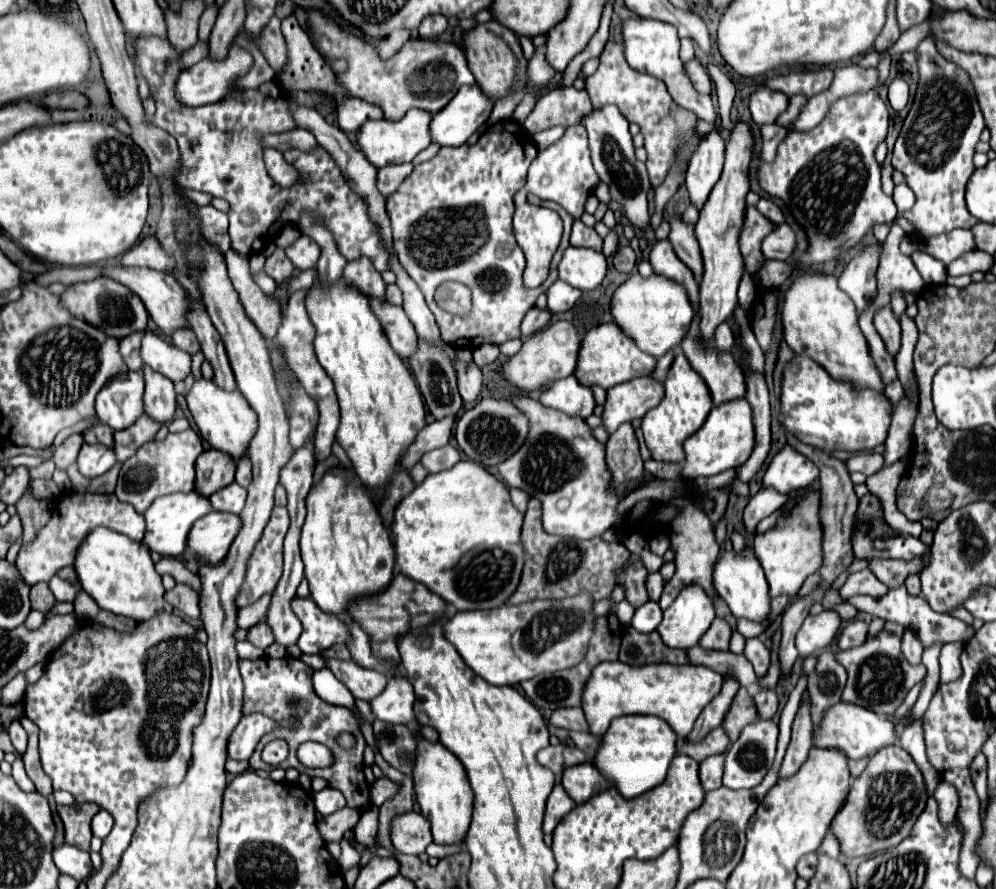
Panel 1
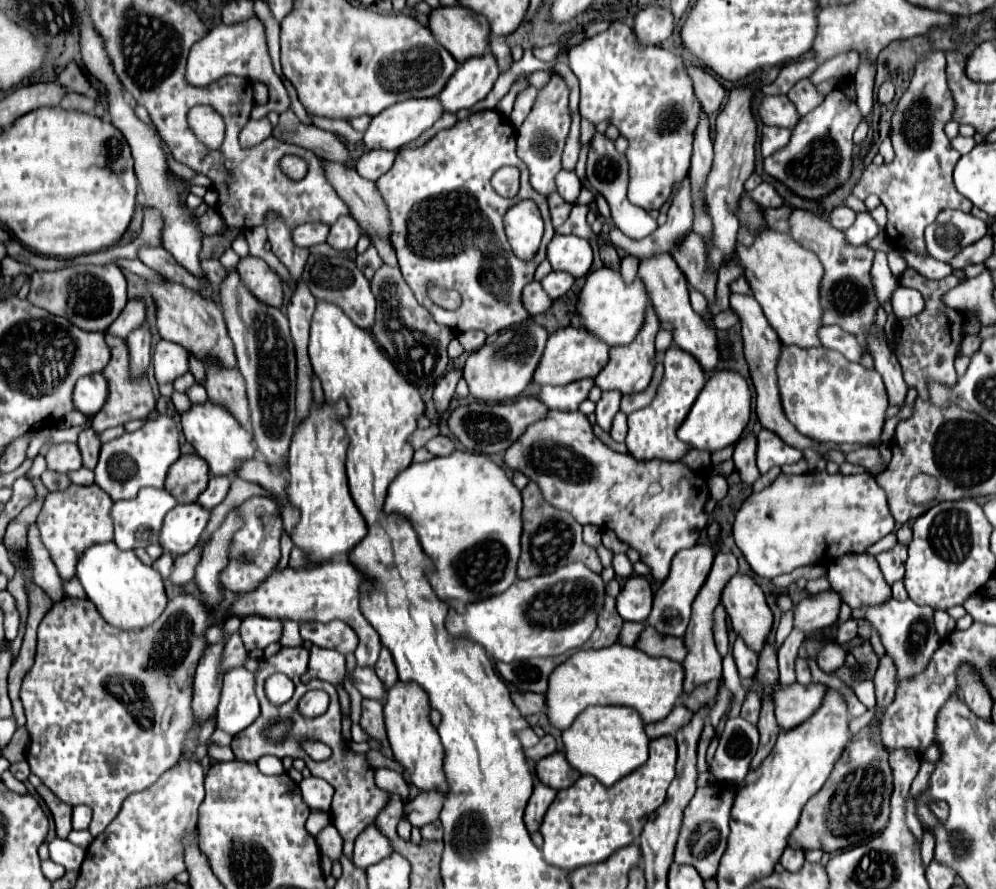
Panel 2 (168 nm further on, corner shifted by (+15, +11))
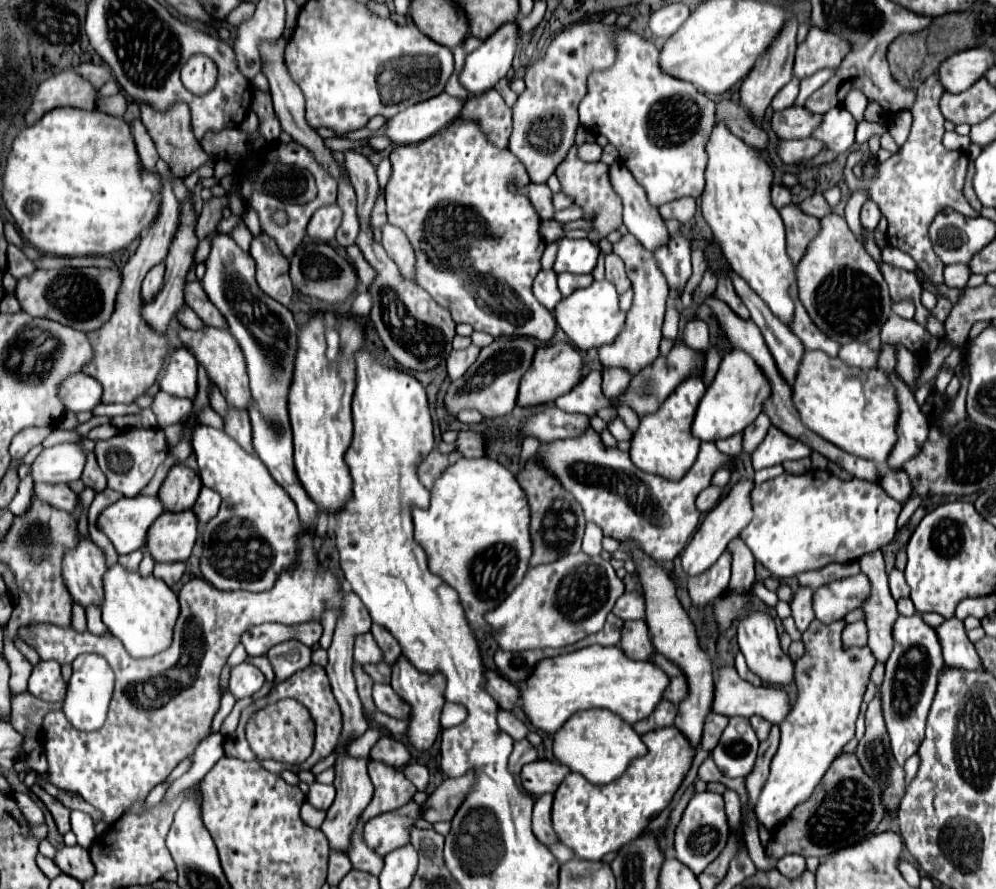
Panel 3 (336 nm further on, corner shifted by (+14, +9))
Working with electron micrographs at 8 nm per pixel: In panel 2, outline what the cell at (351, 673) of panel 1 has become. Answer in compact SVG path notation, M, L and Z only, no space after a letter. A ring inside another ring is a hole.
M356 667L352 673L352 681L358 687L358 691L362 693L362 697L366 699L376 699L376 701L384 701L386 699L386 687L380 681L380 677L376 675L374 669L370 667Z

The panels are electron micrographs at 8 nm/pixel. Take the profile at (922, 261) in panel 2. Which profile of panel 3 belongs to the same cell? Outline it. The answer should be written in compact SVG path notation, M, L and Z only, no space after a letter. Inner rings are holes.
M947 265L945 267L945 283L949 287L959 287L963 289L967 279L969 279L969 267L967 265Z

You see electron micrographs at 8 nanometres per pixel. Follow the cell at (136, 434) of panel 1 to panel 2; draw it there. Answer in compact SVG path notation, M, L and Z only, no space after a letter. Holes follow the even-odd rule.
M104 331L104 339L112 351L112 359L110 363L104 367L102 375L108 381L108 399L104 403L104 407L100 409L100 413L96 413L92 417L92 429L96 433L102 433L108 427L114 425L124 425L130 419L144 419L154 407L156 407L156 399L152 395L150 383L148 383L148 375L142 375L140 379L134 379L130 373L130 363L128 363L128 345L126 339L114 337L108 331Z

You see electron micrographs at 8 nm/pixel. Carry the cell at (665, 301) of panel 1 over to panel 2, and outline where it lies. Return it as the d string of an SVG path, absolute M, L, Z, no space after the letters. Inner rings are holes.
M600 267L588 275L584 289L580 291L580 297L576 301L576 313L582 319L584 329L596 335L606 345L628 345L634 341L636 333L644 323L644 311L648 299L650 297L644 289L642 279L634 279L634 283L626 285L620 273Z

